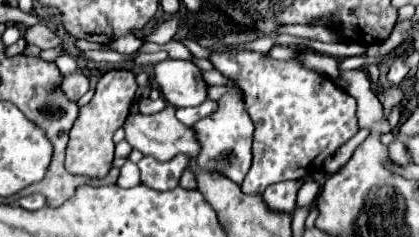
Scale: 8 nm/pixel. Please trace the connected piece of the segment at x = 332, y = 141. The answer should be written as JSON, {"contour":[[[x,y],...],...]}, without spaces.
{"contour":[[[230,52],[212,54],[210,62],[242,88],[248,114],[254,122],[254,158],[242,182],[248,194],[264,192],[274,182],[308,178],[360,130],[356,100],[328,76],[308,70],[296,60],[266,60],[260,52]]]}

